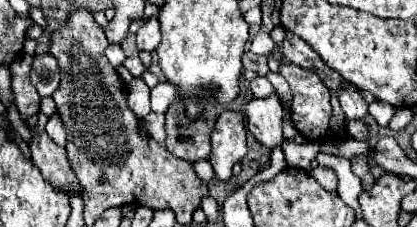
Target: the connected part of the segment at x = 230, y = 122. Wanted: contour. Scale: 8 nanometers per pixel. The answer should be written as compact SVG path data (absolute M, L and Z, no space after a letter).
M223 110L217 116L217 122L211 134L213 150L209 156L209 162L221 180L229 180L233 164L245 158L247 154L245 140L247 140L245 116L241 112Z

